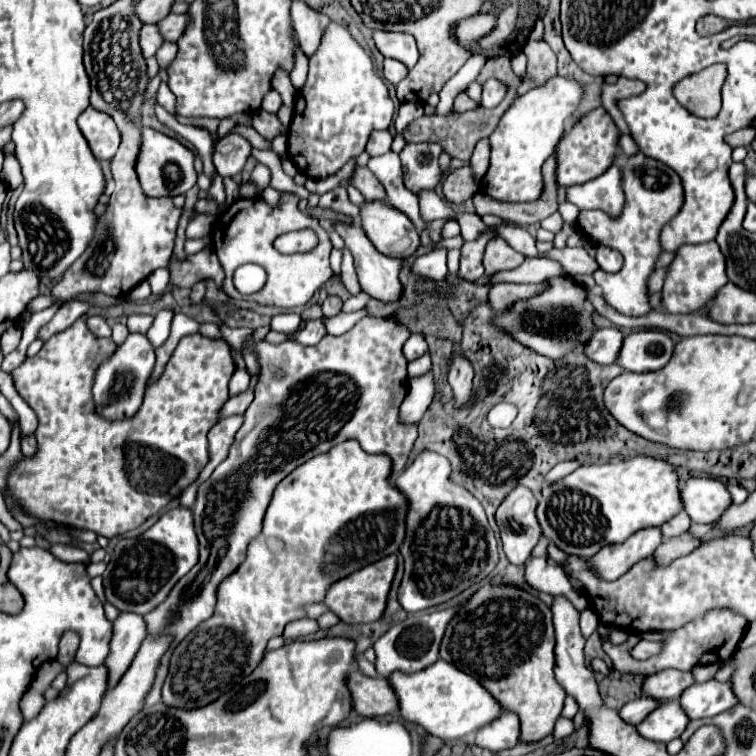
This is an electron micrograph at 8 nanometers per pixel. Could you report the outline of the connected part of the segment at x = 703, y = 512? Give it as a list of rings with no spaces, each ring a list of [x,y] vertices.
[[[690,478],[680,488],[684,510],[692,522],[716,522],[722,512],[732,504],[732,496],[724,482],[716,478]]]

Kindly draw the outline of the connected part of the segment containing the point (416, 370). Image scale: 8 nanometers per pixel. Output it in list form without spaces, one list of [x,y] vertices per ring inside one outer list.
[[[426,352],[426,354],[422,354],[420,358],[416,358],[416,360],[412,360],[410,364],[408,364],[408,374],[410,374],[410,378],[412,376],[418,376],[418,374],[424,374],[428,368],[430,368],[430,352]]]

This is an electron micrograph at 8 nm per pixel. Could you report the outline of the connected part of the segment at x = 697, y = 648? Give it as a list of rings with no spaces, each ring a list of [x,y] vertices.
[[[712,610],[708,612],[704,618],[696,618],[692,622],[688,622],[686,626],[682,626],[680,630],[672,632],[672,636],[668,640],[664,640],[664,648],[658,656],[652,656],[648,660],[634,660],[630,656],[630,648],[636,646],[636,642],[640,640],[638,636],[640,634],[630,634],[628,640],[624,644],[612,644],[608,640],[608,634],[614,626],[606,626],[606,624],[600,624],[598,626],[598,634],[600,634],[600,640],[602,640],[602,650],[612,658],[614,662],[614,668],[620,670],[620,672],[630,672],[630,674],[656,674],[660,670],[666,670],[666,668],[676,668],[676,670],[692,670],[694,666],[698,664],[714,664],[714,662],[722,662],[726,660],[728,656],[732,656],[738,648],[738,642],[744,634],[744,628],[746,628],[748,620],[744,616],[736,616],[734,612],[730,610]]]

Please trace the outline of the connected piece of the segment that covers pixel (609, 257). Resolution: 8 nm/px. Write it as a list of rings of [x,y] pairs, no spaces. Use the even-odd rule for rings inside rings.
[[[598,246],[598,250],[596,250],[596,262],[606,272],[618,272],[622,268],[622,256],[620,256],[620,252],[616,252],[614,248],[608,248],[608,246]]]

